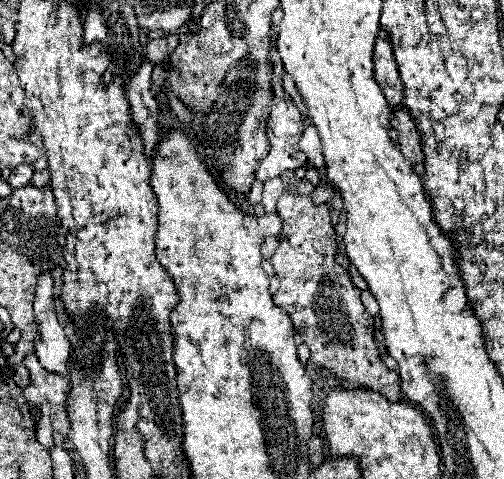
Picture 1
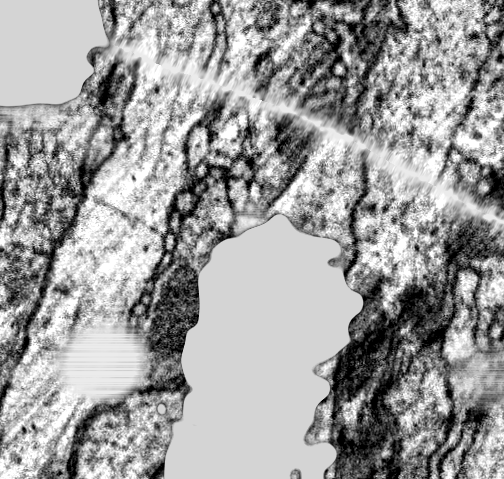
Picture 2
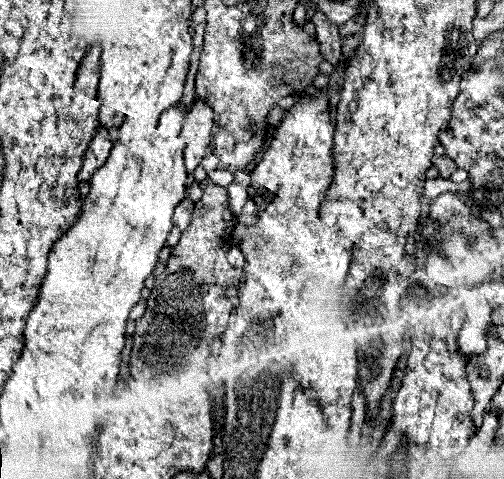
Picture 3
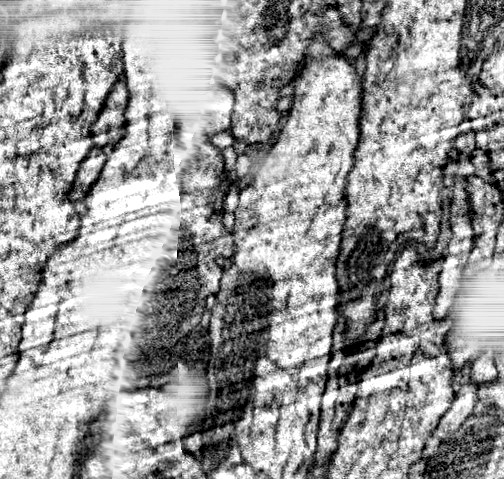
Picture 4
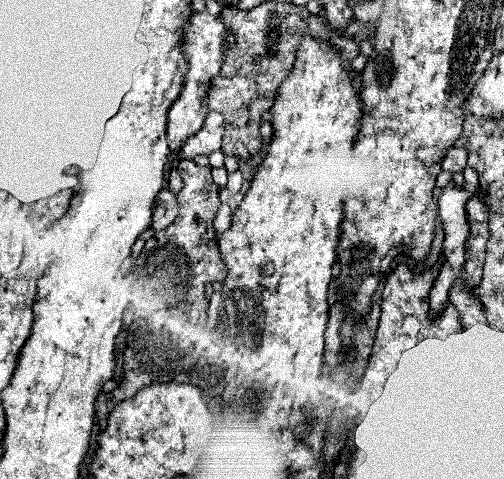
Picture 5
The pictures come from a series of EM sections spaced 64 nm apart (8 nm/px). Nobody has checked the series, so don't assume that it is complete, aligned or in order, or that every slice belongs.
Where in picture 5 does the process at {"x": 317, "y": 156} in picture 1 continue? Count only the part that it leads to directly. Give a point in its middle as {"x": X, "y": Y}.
{"x": 207, "y": 38}

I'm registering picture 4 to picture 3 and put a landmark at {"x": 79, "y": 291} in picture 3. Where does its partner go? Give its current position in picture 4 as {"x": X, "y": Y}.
{"x": 73, "y": 306}

